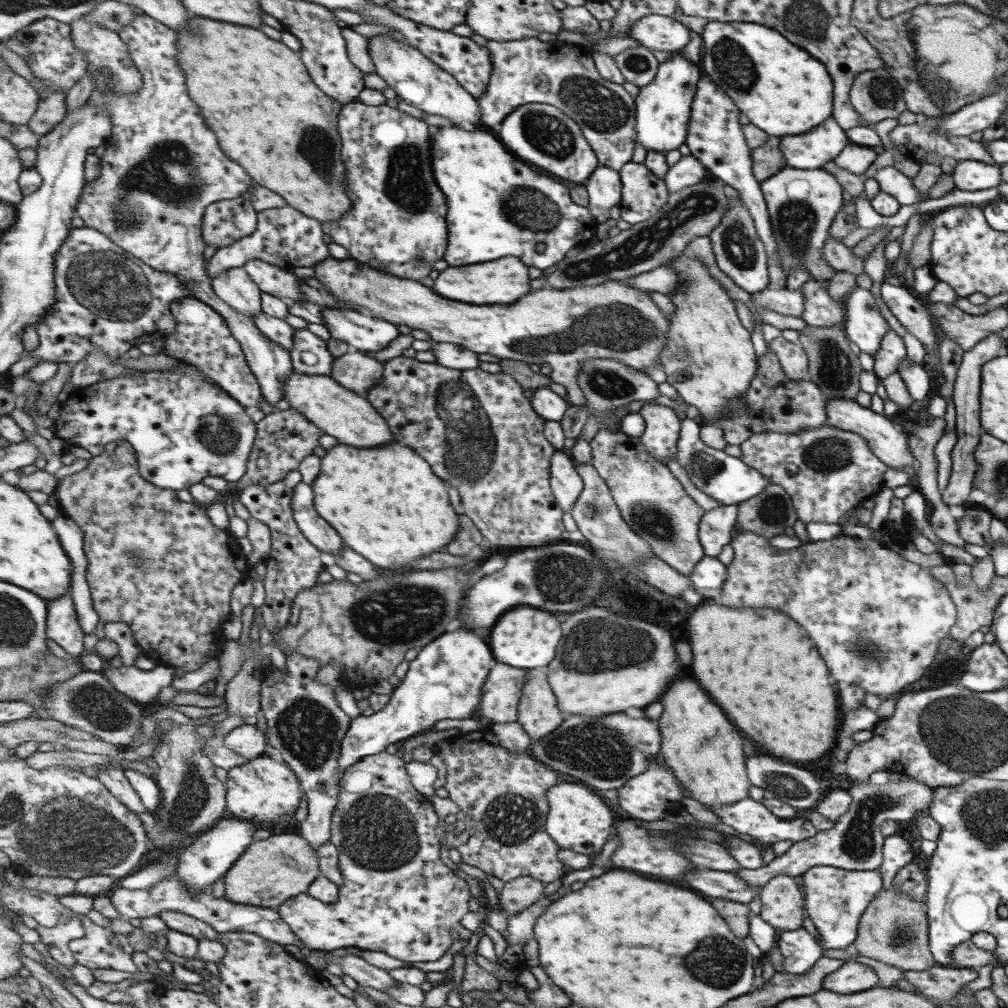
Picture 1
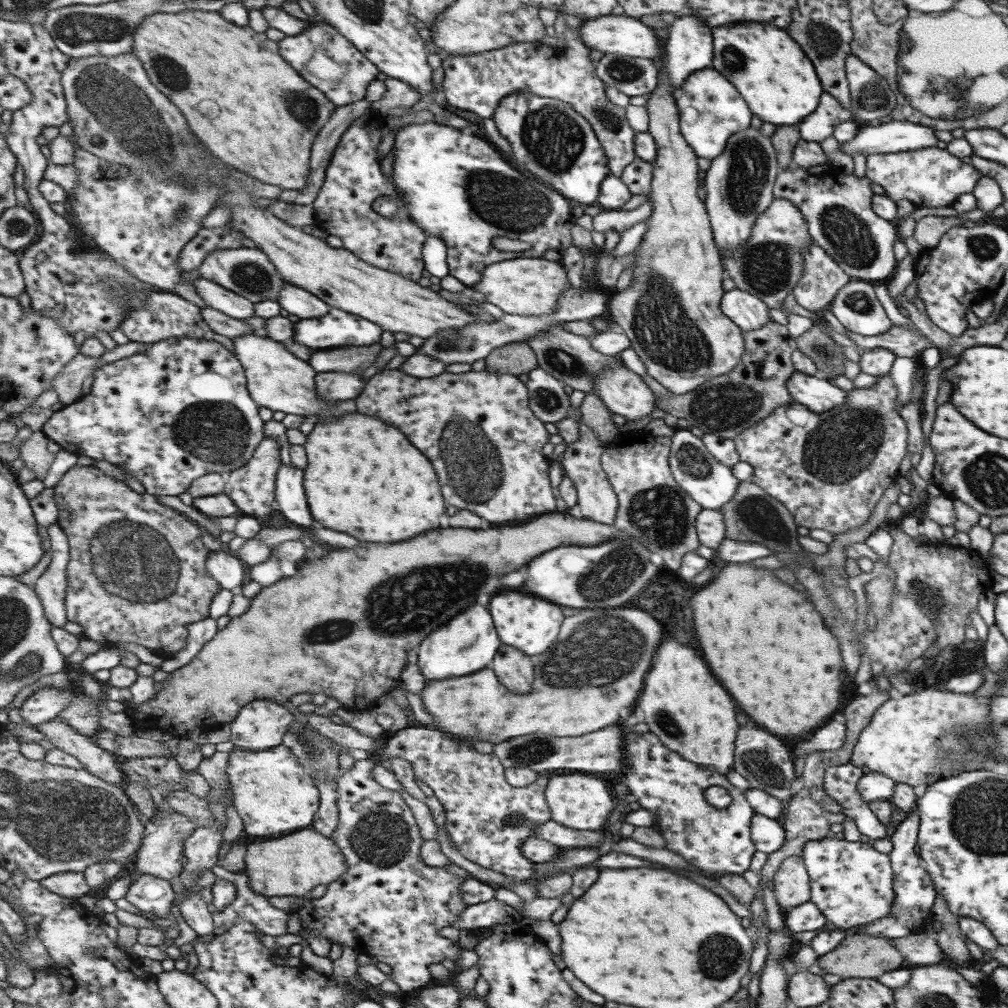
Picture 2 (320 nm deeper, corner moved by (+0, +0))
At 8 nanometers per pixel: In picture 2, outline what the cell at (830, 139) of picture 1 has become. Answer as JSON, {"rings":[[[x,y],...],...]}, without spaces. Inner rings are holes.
{"rings":[[[827,92],[821,94],[817,108],[798,124],[797,132],[805,142],[821,142],[832,136],[834,126],[852,121],[851,114],[839,106],[837,100]]]}

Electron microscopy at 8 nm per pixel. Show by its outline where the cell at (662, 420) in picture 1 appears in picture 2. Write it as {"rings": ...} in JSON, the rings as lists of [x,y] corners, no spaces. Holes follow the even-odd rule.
{"rings":[[[625,365],[605,369],[596,379],[596,394],[611,412],[629,420],[639,420],[656,409],[653,390]]]}

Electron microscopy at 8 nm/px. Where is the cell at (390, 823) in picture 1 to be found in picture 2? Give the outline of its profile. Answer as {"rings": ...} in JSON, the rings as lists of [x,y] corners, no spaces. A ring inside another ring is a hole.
{"rings":[[[373,756],[355,761],[351,769],[337,779],[340,823],[332,839],[348,860],[347,873],[328,885],[328,891],[321,899],[302,897],[300,905],[290,908],[289,914],[298,914],[302,928],[308,933],[319,931],[332,940],[332,943],[349,945],[359,955],[374,956],[389,965],[392,968],[390,979],[409,996],[413,991],[430,986],[435,981],[430,970],[431,965],[439,964],[445,959],[455,961],[459,958],[461,947],[454,945],[455,941],[441,936],[439,930],[452,926],[468,908],[469,904],[464,901],[460,888],[469,876],[457,876],[449,873],[447,868],[425,864],[422,857],[425,841],[419,834],[415,816],[398,791],[385,788],[372,777],[372,770],[377,764],[379,760]]]}

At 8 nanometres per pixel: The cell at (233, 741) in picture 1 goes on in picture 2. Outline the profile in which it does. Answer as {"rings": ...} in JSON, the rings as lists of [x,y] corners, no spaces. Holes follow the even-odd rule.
{"rings":[[[267,699],[255,700],[241,709],[232,723],[229,743],[248,751],[267,750],[282,744],[295,718],[289,708]]]}

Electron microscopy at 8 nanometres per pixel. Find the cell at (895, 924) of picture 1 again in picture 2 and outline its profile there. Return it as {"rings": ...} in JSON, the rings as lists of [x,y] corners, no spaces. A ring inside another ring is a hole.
{"rings":[[[856,932],[847,933],[831,952],[817,957],[817,966],[827,974],[835,974],[846,978],[870,978],[875,979],[884,972],[899,969],[906,966],[902,954],[888,941],[885,936],[867,936]]]}

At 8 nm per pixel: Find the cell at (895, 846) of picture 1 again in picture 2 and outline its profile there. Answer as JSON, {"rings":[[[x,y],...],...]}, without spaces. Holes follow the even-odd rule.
{"rings":[[[851,763],[824,768],[822,789],[825,794],[841,806],[841,814],[853,820],[863,836],[873,840],[886,838],[887,828],[881,824],[861,795],[857,792],[857,781],[861,778],[860,768]]]}

